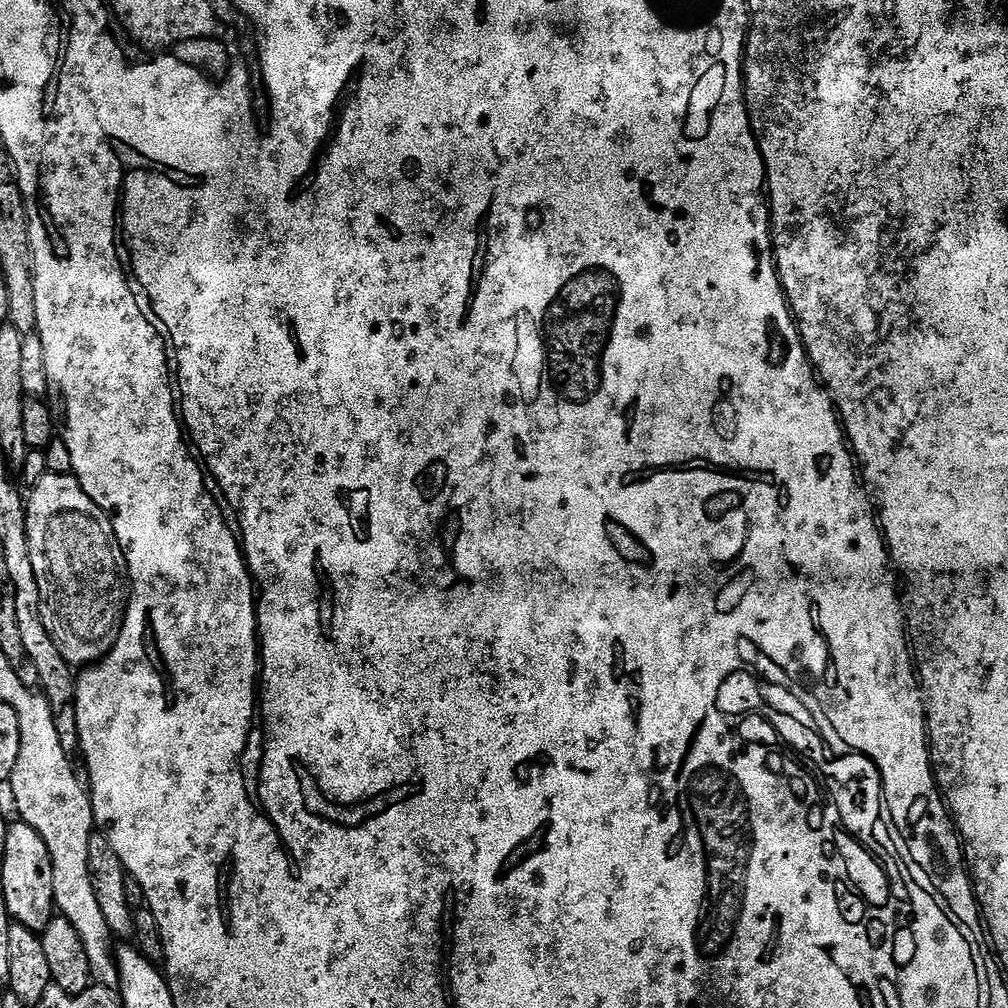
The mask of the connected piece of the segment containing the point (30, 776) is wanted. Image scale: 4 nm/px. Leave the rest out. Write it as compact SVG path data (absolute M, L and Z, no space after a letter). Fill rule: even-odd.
M27 688L24 692L24 722L18 722L22 729L22 751L18 754L18 766L14 766L14 774L10 781L10 787L12 787L12 800L16 803L16 812L21 821L30 825L34 830L38 830L38 834L42 834L42 842L46 842L46 850L50 850L50 858L52 859L52 865L54 866L54 898L52 903L55 911L62 915L72 923L74 930L78 930L78 936L82 938L82 946L86 948L86 955L89 959L90 966L92 967L91 979L95 981L101 988L109 990L119 989L120 975L118 974L118 966L116 965L116 954L114 951L114 937L110 926L106 926L106 917L102 915L102 910L98 906L98 898L94 894L94 882L92 881L92 875L90 874L90 838L94 834L94 817L92 814L92 798L89 789L85 787L80 780L76 777L76 772L72 769L73 757L62 746L62 738L58 738L58 730L54 727L54 714L52 713L52 707L50 702L42 695L36 688Z

